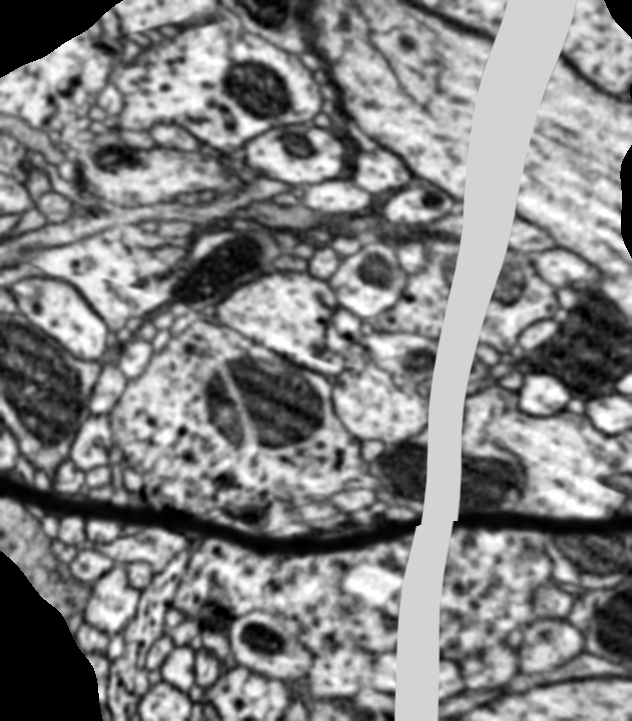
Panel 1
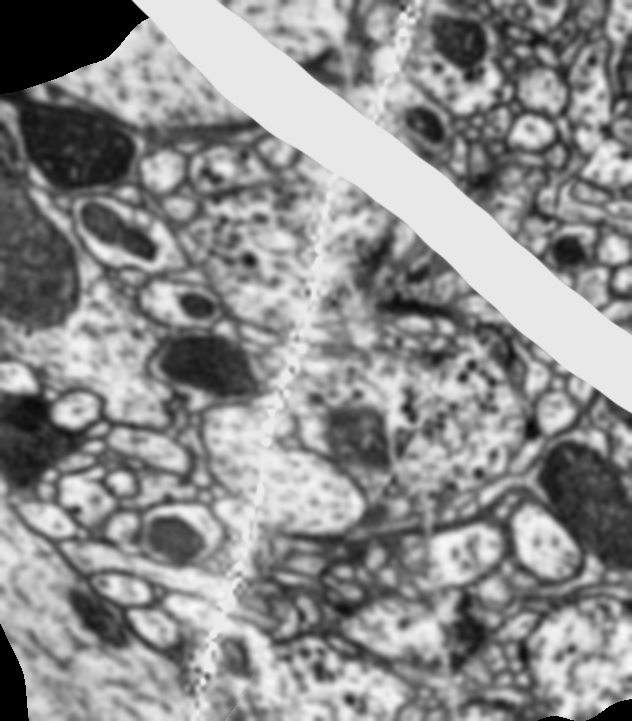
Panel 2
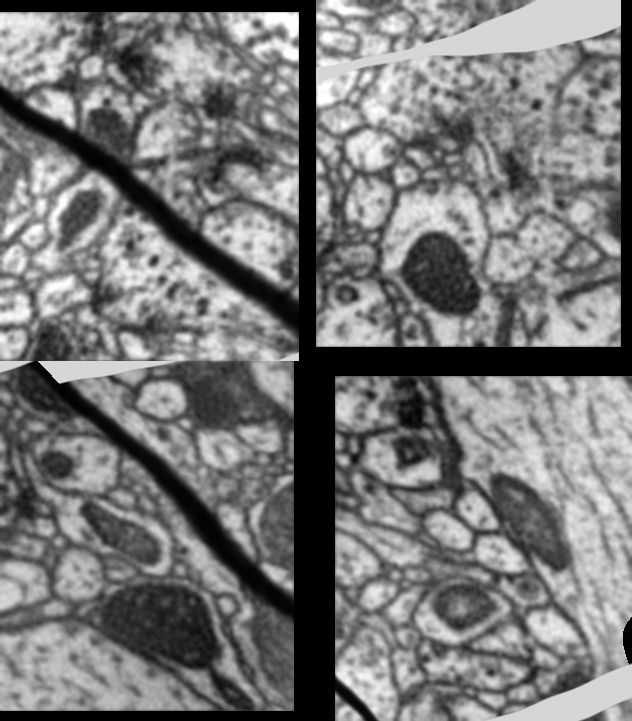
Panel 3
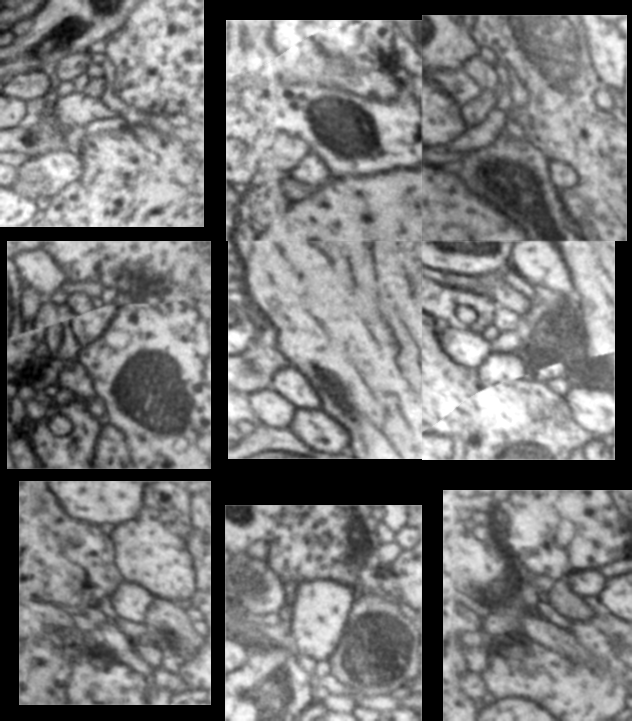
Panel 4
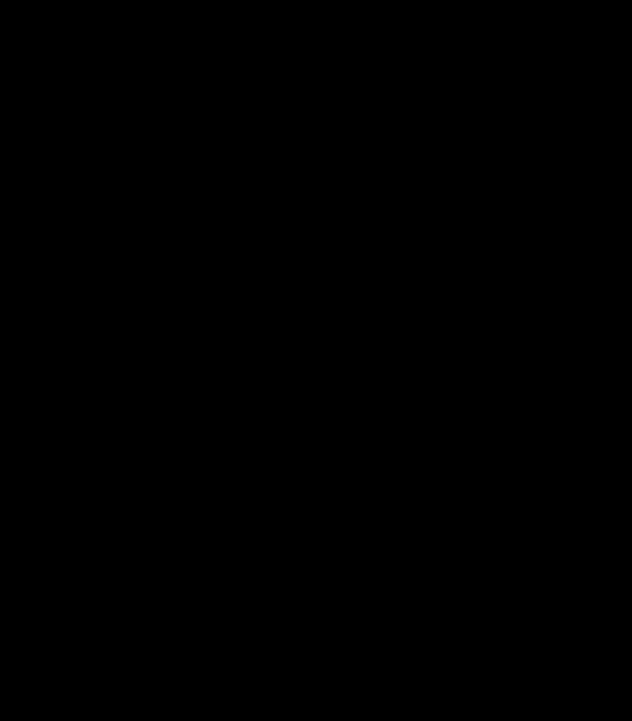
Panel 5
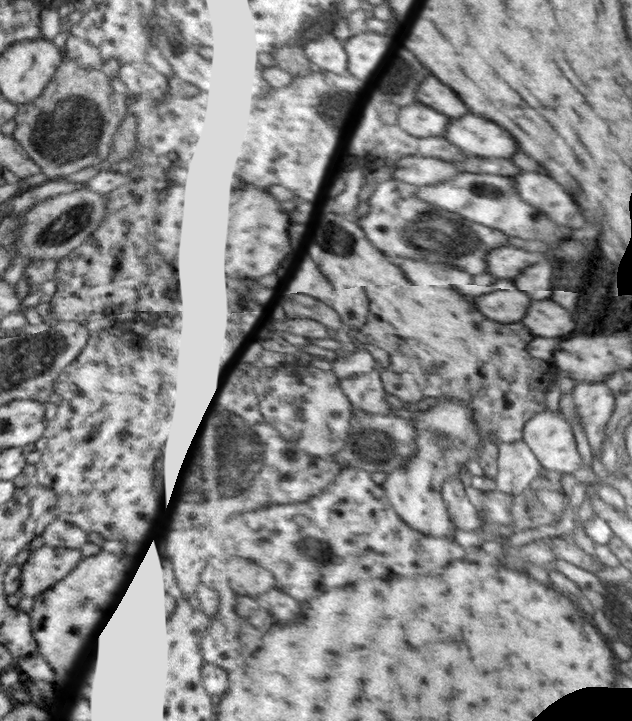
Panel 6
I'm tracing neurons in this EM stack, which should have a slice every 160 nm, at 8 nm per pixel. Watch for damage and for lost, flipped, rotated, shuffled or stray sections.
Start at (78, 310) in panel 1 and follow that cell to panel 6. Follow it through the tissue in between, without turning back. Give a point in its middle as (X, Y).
(24, 68)

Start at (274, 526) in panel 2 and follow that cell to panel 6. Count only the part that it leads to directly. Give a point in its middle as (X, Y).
(244, 232)

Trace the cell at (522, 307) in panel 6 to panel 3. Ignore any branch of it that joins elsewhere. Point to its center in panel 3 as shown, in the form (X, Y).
(475, 718)

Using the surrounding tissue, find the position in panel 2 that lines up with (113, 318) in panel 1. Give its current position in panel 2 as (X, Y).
(498, 520)

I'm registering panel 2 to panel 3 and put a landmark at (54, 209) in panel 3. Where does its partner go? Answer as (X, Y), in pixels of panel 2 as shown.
(562, 425)

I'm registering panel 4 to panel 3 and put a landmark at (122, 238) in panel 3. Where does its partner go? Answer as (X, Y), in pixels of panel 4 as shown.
(123, 28)

